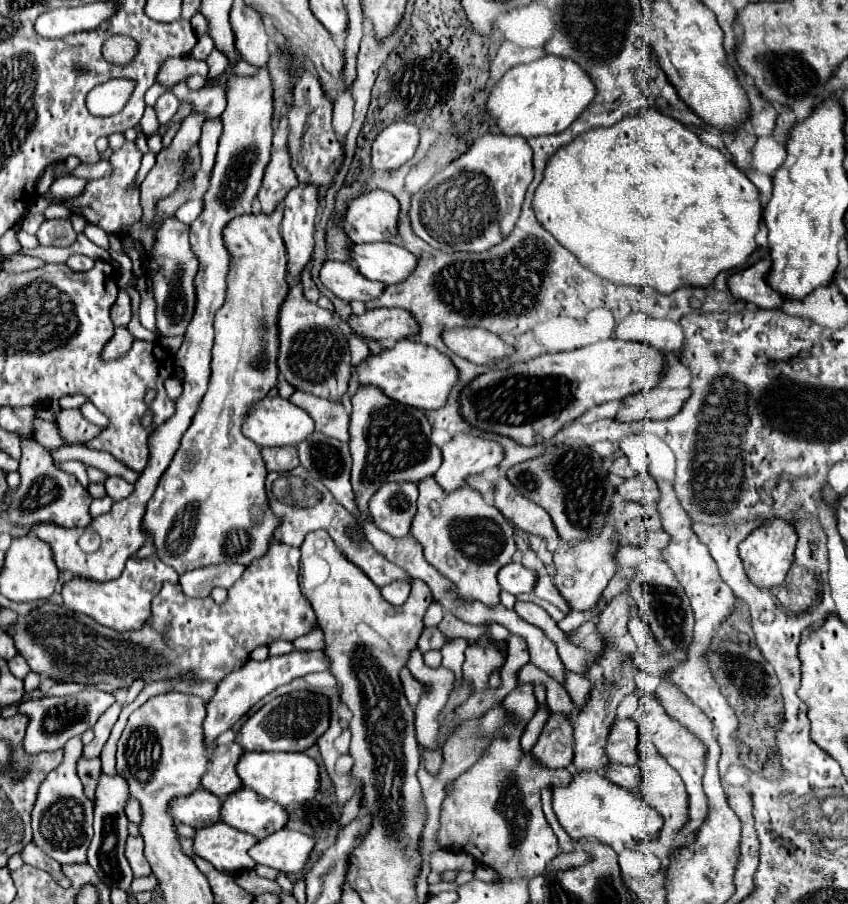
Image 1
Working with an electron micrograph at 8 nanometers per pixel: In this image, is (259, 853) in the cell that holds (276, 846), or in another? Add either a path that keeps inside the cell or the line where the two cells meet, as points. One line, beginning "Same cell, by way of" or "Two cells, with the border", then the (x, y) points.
Same cell, by way of (267, 846)

